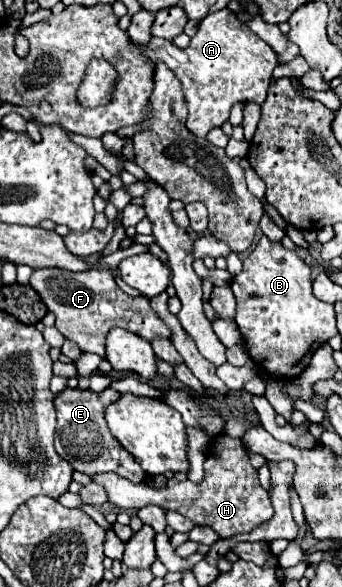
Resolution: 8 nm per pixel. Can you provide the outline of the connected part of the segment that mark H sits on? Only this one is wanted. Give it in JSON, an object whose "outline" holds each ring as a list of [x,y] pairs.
{"outline":[[[221,433],[211,441],[213,441],[211,443],[213,455],[207,455],[205,477],[201,483],[191,483],[189,479],[177,481],[173,477],[169,479],[169,485],[165,489],[155,489],[145,483],[133,485],[131,481],[117,477],[117,473],[101,473],[95,475],[93,481],[107,489],[109,501],[119,509],[141,509],[153,503],[167,511],[177,511],[189,517],[195,525],[211,527],[213,531],[217,531],[221,539],[233,537],[237,533],[249,533],[273,517],[273,505],[269,493],[259,485],[257,471],[249,463],[249,455],[241,439],[233,439],[227,433]]]}

